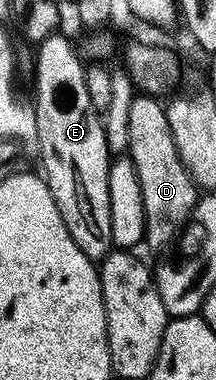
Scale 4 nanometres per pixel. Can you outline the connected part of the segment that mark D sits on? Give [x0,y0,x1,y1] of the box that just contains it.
[127,92,199,250]

